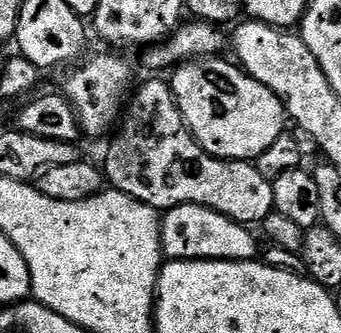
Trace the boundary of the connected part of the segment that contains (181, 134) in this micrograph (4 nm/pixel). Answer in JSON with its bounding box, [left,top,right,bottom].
[102,81,276,224]

